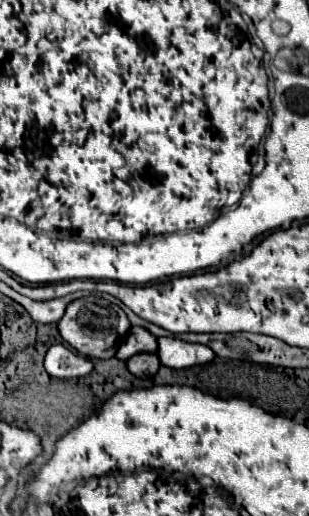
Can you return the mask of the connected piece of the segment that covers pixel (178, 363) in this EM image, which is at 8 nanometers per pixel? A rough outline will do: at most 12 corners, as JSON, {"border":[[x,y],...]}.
{"border":[[157,337],[161,365],[185,369],[209,363],[209,347]]}

